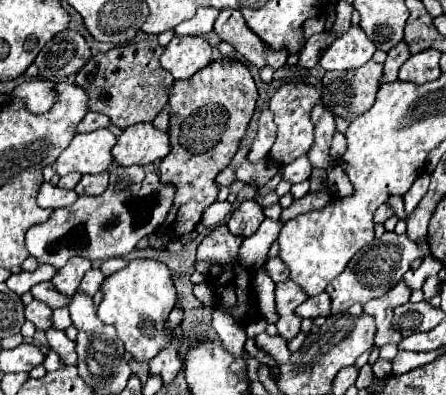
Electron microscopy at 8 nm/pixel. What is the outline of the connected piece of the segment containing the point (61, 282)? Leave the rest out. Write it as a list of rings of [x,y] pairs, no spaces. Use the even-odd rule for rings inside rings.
[[[74,257],[70,259],[66,265],[59,269],[52,279],[54,287],[66,295],[74,295],[78,289],[78,283],[82,281],[84,273],[92,267],[90,259],[82,259],[82,257]]]

